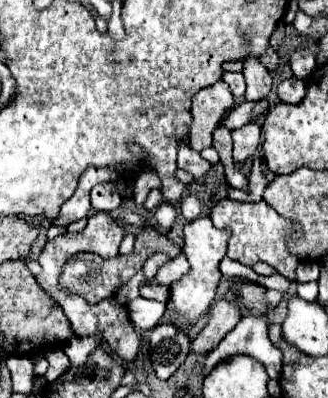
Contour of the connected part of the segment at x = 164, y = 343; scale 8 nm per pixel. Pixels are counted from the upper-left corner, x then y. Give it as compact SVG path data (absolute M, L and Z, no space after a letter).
M161 323L151 331L151 363L159 379L169 379L189 353L189 337L171 323Z

